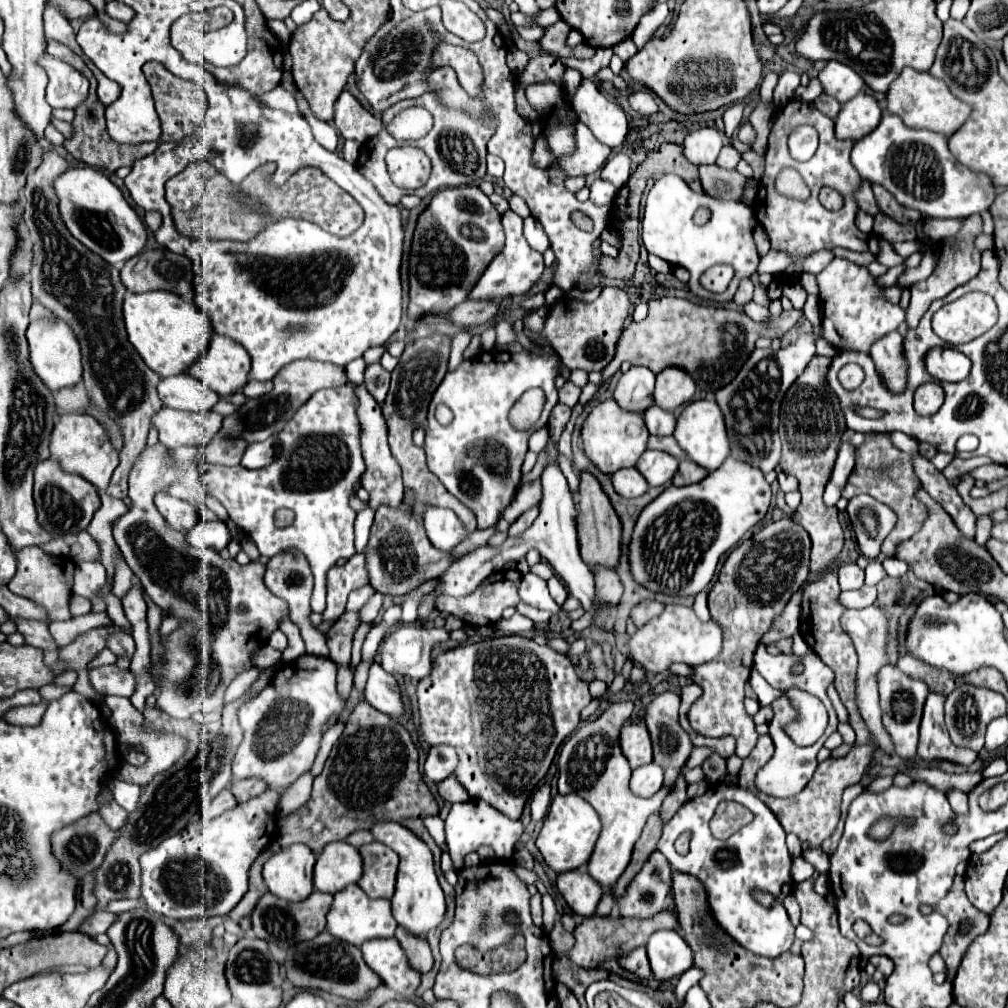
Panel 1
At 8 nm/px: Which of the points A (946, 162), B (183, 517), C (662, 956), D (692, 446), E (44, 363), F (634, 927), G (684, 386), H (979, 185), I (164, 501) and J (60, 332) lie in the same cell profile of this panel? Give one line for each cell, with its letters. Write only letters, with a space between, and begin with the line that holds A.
A H
B I
C
D
E J
F
G

